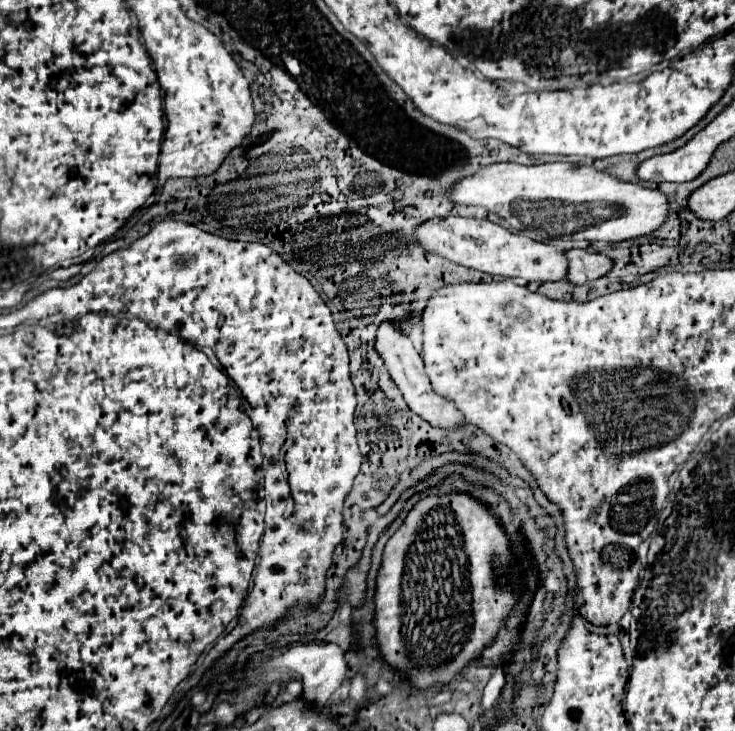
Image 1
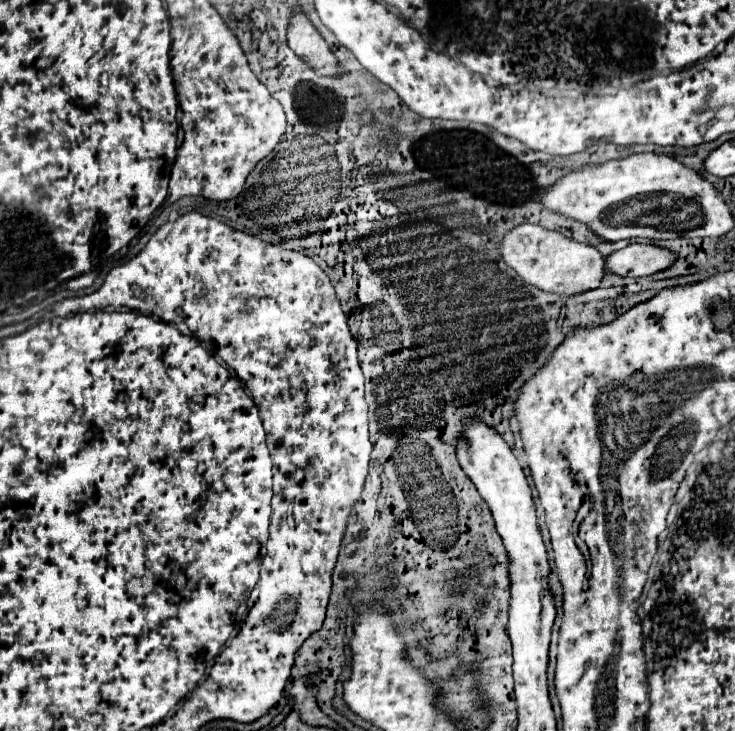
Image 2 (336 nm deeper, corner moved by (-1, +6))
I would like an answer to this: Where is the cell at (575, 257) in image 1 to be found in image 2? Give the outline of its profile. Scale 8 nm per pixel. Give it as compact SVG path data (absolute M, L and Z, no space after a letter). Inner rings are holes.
M628 244L622 250L606 256L606 270L618 276L650 276L672 266L676 256L652 244Z

